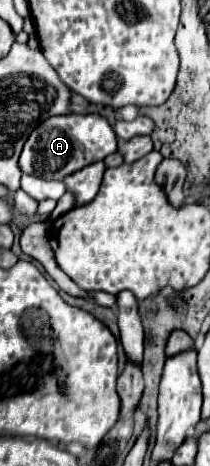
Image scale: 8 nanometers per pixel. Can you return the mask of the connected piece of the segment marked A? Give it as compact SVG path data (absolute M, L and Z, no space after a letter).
M99 114L53 116L47 118L43 124L39 124L27 138L19 158L19 168L31 176L47 180L65 180L69 174L93 162L105 160L105 156L113 154L115 150L117 150L117 136L103 116Z

